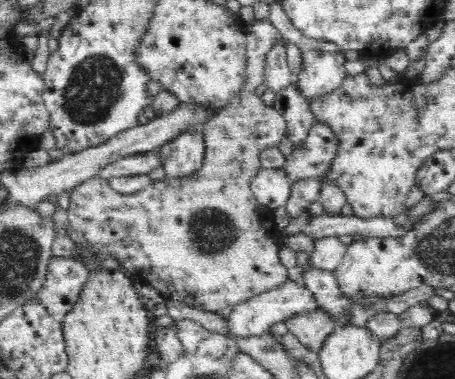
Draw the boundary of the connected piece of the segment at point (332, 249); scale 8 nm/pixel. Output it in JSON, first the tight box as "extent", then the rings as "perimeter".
{"extent":[302,238,347,273],"perimeter":[[[338,238],[317,239],[314,248],[309,254],[310,261],[302,266],[303,271],[310,269],[322,269],[334,273],[340,266],[344,254],[346,254],[347,244],[342,243]]]}

